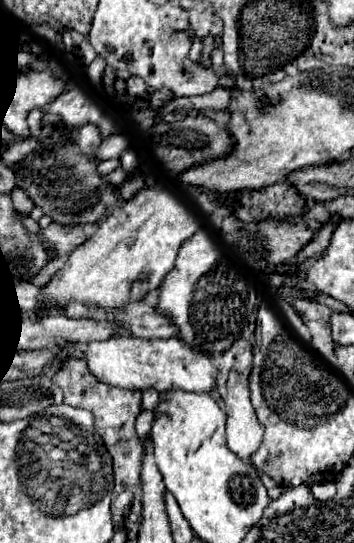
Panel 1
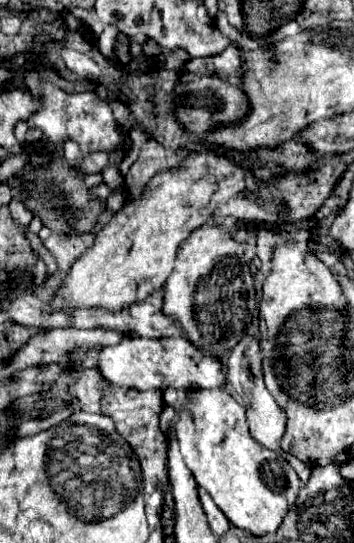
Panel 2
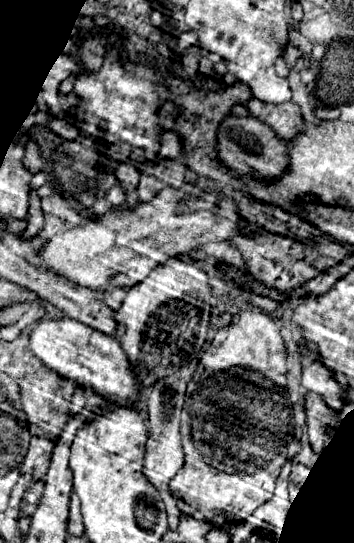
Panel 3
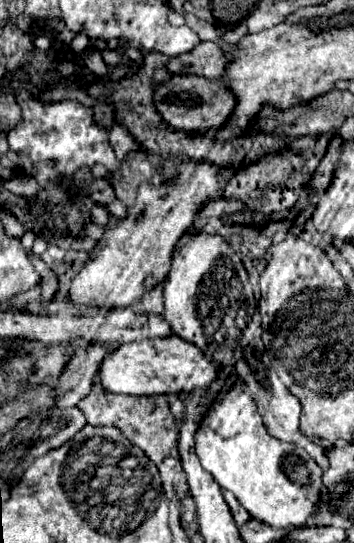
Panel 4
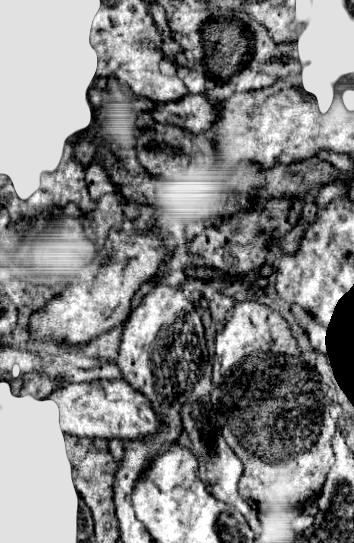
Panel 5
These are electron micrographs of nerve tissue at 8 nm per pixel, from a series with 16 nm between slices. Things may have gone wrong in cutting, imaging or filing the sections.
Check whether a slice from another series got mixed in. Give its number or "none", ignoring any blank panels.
none

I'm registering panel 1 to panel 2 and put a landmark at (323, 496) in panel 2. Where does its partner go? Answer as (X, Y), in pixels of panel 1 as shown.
(291, 515)

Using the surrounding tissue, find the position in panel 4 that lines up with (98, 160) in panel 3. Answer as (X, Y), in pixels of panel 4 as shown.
(67, 193)

